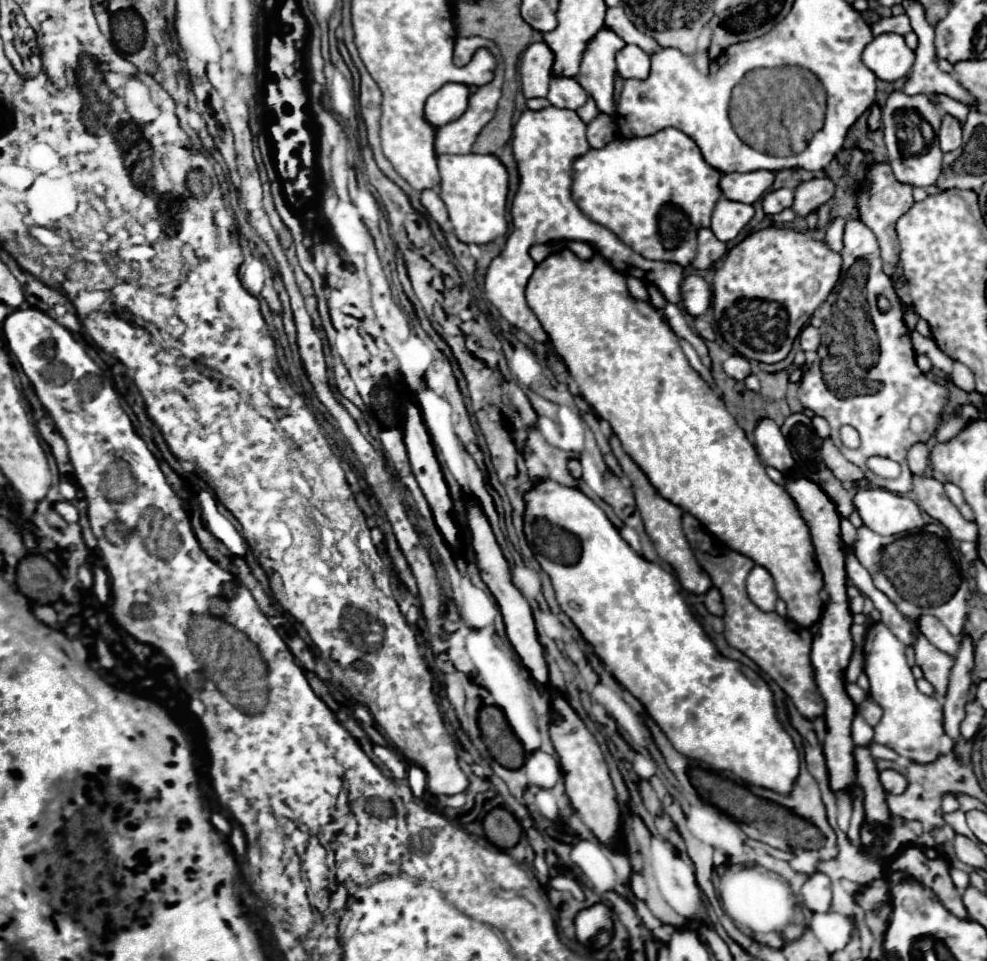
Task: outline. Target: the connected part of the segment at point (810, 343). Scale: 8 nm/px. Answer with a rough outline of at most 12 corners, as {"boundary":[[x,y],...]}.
{"boundary":[[807,325],[799,341],[803,351],[817,351],[819,329]]}

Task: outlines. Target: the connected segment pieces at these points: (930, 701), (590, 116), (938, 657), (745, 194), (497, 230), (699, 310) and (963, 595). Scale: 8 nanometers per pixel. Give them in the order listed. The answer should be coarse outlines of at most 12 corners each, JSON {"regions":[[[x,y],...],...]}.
{"regions":[[[871,623],[863,651],[883,709],[873,741],[915,763],[954,745],[915,687],[905,645]],[[591,99],[577,111],[583,123],[597,117],[595,101]],[[921,633],[913,647],[923,677],[945,697],[953,657]],[[771,171],[725,173],[725,199],[757,201],[773,183]],[[493,155],[437,157],[459,241],[507,233],[507,169]],[[687,275],[681,303],[693,317],[711,305],[711,289],[699,275]],[[967,581],[947,601],[927,613],[961,635],[967,617]]]}

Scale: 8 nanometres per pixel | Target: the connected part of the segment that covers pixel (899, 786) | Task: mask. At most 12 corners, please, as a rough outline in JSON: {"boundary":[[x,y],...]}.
{"boundary":[[881,771],[887,793],[903,793],[907,779],[897,771]]}

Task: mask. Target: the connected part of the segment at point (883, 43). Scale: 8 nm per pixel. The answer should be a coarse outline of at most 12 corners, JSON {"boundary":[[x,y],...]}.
{"boundary":[[897,33],[875,37],[863,63],[881,81],[903,79],[915,53]]}

